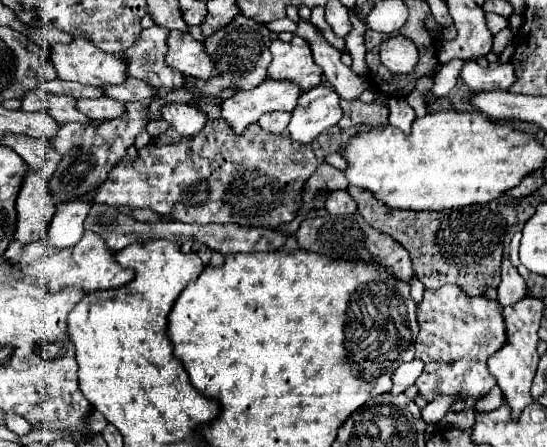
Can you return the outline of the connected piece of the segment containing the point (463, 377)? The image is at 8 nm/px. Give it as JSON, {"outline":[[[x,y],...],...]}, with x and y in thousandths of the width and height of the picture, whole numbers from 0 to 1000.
{"outline":[[[806,640],[806,649],[777,649],[762,711],[766,711],[766,747],[759,761],[762,783],[759,801],[770,801],[777,810],[773,837],[759,855],[766,881],[773,881],[784,899],[803,886],[832,886],[832,881],[850,881],[865,890],[887,886],[905,864],[905,846],[890,828],[890,801],[901,787],[909,787],[927,761],[923,725],[912,702],[912,680],[887,667],[857,667],[846,649],[835,649],[835,640]]]}

